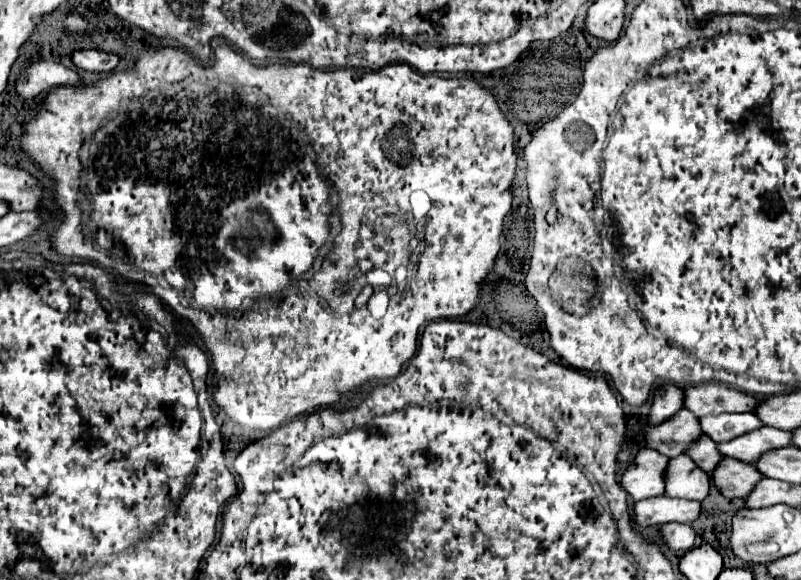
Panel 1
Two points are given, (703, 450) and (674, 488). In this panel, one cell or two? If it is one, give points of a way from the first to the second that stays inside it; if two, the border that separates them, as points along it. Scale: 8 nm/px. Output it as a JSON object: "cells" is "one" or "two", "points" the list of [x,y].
{"cells":"two","points":[[686,453],[690,457],[692,457],[692,459],[696,462],[696,465],[700,466],[700,469],[703,469],[706,473],[711,474]]}

